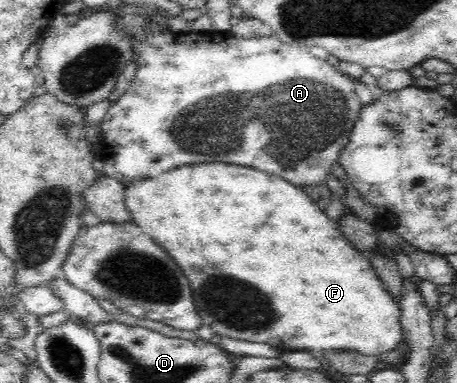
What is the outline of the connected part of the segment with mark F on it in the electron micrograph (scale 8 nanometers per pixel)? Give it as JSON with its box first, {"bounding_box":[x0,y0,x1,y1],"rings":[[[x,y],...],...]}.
{"bounding_box":[124,162,403,356],"rings":[[[226,162],[185,164],[183,168],[179,166],[171,172],[165,172],[163,176],[157,176],[157,178],[147,176],[147,178],[131,182],[125,188],[124,199],[131,213],[132,222],[137,222],[137,226],[141,226],[143,232],[147,232],[163,250],[167,250],[169,256],[181,266],[181,270],[189,278],[202,326],[211,328],[215,338],[227,337],[233,340],[275,343],[276,346],[285,348],[287,351],[339,350],[363,353],[363,356],[387,354],[403,344],[403,332],[400,324],[401,307],[385,289],[379,275],[372,268],[369,257],[363,251],[355,250],[339,234],[340,229],[327,217],[317,202],[288,180],[283,180],[277,175],[267,174],[267,172],[259,172],[253,168],[243,168],[241,165],[227,164]]]}

